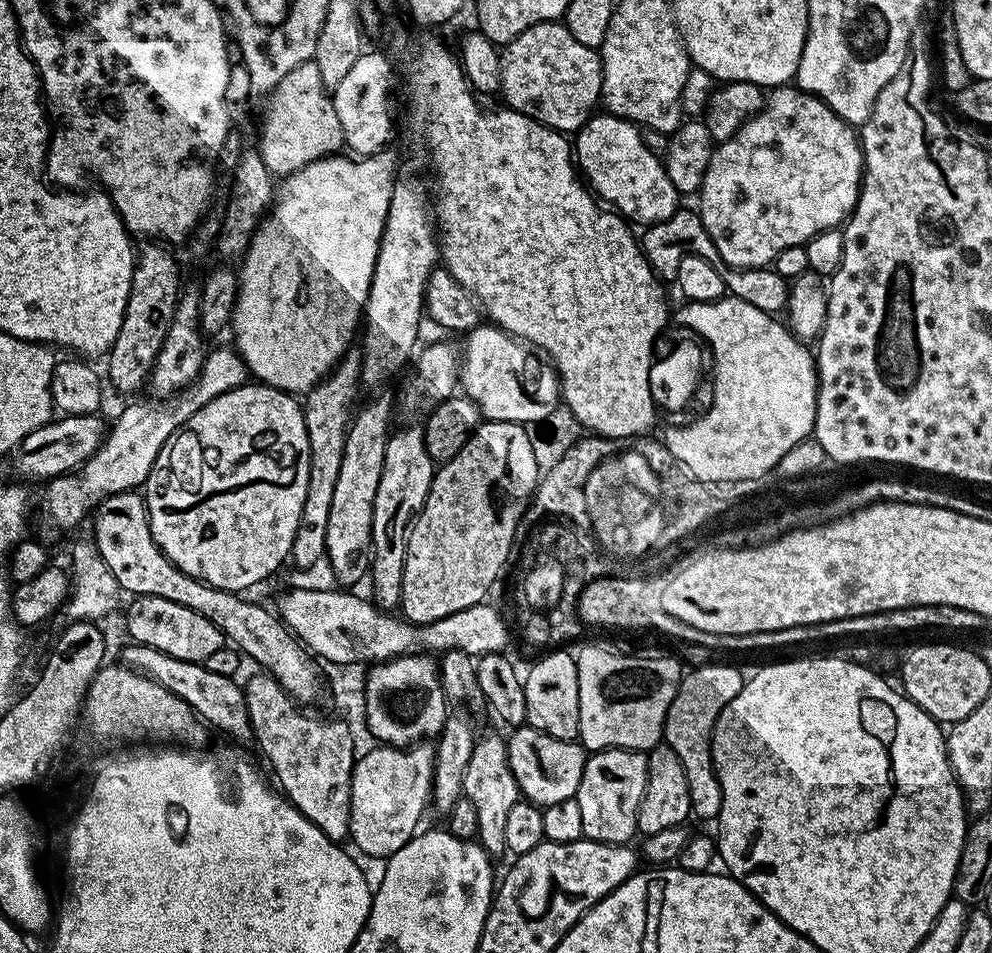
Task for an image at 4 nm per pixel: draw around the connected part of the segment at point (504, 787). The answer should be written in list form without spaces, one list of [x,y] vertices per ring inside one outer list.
[[[488,736],[485,740],[477,739],[467,763],[463,799],[469,800],[475,813],[478,814],[478,830],[476,836],[478,843],[488,851],[489,856],[499,858],[505,855],[506,849],[506,822],[510,815],[510,809],[522,799],[520,787],[514,778],[508,765],[508,745],[505,737]]]

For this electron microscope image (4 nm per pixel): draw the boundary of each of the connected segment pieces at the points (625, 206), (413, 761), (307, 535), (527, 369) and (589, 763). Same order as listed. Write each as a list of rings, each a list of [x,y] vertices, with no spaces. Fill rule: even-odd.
[[[611,114],[600,115],[593,115],[574,136],[574,160],[582,169],[587,187],[605,205],[637,225],[647,226],[669,220],[682,196],[674,182],[670,182],[663,159],[648,149],[641,129],[632,121]]]
[[[428,742],[407,748],[372,747],[376,748],[370,749],[365,756],[363,753],[352,765],[348,835],[351,843],[356,843],[358,851],[387,858],[402,850],[402,846],[406,846],[421,827],[424,807],[432,800],[436,754]]]
[[[350,350],[345,353],[343,359],[340,361],[339,364],[335,365],[331,372],[328,373],[327,376],[323,378],[319,383],[315,385],[308,393],[305,393],[302,407],[304,410],[304,421],[306,422],[306,432],[307,432],[307,442],[308,442],[308,449],[310,450],[310,470],[307,472],[307,488],[306,488],[306,497],[305,501],[302,504],[302,513],[298,520],[298,528],[295,530],[294,534],[294,542],[292,543],[292,550],[290,553],[290,558],[292,562],[300,568],[310,568],[312,567],[319,559],[320,561],[323,559],[325,555],[324,546],[325,546],[325,532],[326,532],[326,522],[329,518],[329,508],[330,508],[330,500],[333,497],[333,490],[334,490],[334,482],[337,481],[337,474],[338,474],[338,466],[341,465],[341,454],[344,452],[344,434],[347,432],[347,425],[348,419],[350,416],[350,408],[348,412],[348,404],[352,398],[352,394],[354,392],[354,385],[359,385],[360,382],[360,362],[361,362],[361,355],[354,350]]]
[[[484,322],[468,330],[463,340],[458,388],[476,403],[485,421],[505,420],[525,425],[546,418],[561,403],[555,368],[548,362],[540,364],[541,357],[529,351],[516,337]]]
[[[605,748],[603,752],[592,752],[585,759],[582,782],[578,786],[575,799],[582,813],[582,830],[590,840],[603,844],[628,844],[632,835],[637,835],[636,815],[646,790],[648,777],[648,758],[643,751],[631,748]]]

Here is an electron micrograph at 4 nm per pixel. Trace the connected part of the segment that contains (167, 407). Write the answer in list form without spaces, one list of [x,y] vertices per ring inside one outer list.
[[[231,347],[216,348],[213,352],[211,349],[204,357],[204,365],[196,381],[184,391],[175,396],[147,398],[141,404],[130,405],[119,414],[113,426],[111,424],[100,448],[83,463],[81,469],[56,476],[43,487],[42,512],[47,522],[54,528],[70,530],[84,518],[86,520],[89,513],[106,497],[139,489],[147,482],[150,470],[164,445],[183,428],[184,423],[214,398],[240,387],[249,376],[243,360]]]

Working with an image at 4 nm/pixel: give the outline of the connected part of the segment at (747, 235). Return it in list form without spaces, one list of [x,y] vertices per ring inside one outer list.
[[[780,86],[767,97],[765,106],[757,116],[746,121],[726,142],[716,144],[712,150],[710,166],[706,166],[706,178],[698,193],[700,220],[706,226],[714,246],[720,251],[720,259],[730,268],[762,268],[771,265],[782,250],[799,244],[807,245],[809,240],[828,229],[839,229],[851,216],[860,197],[860,182],[864,175],[864,150],[860,147],[857,129],[832,109],[825,100],[812,96],[795,86]]]

